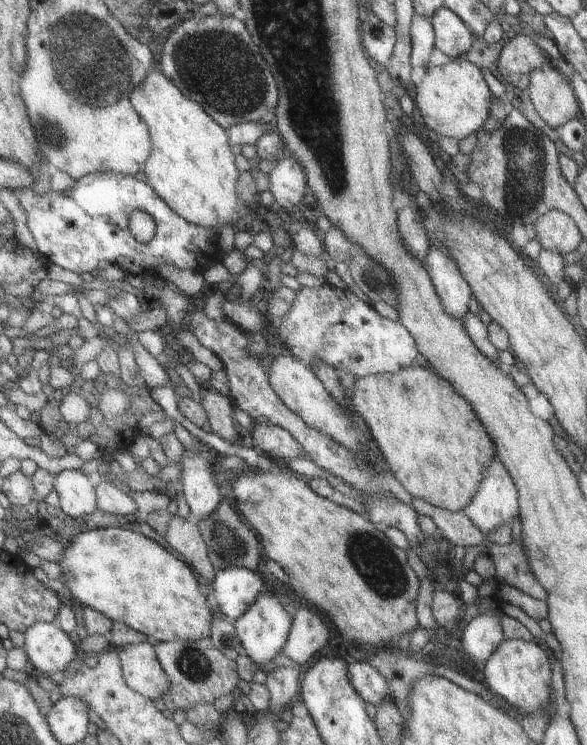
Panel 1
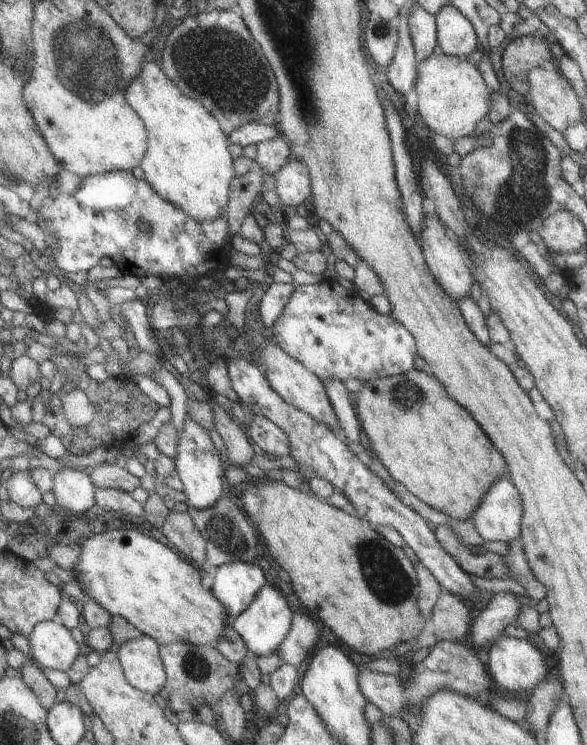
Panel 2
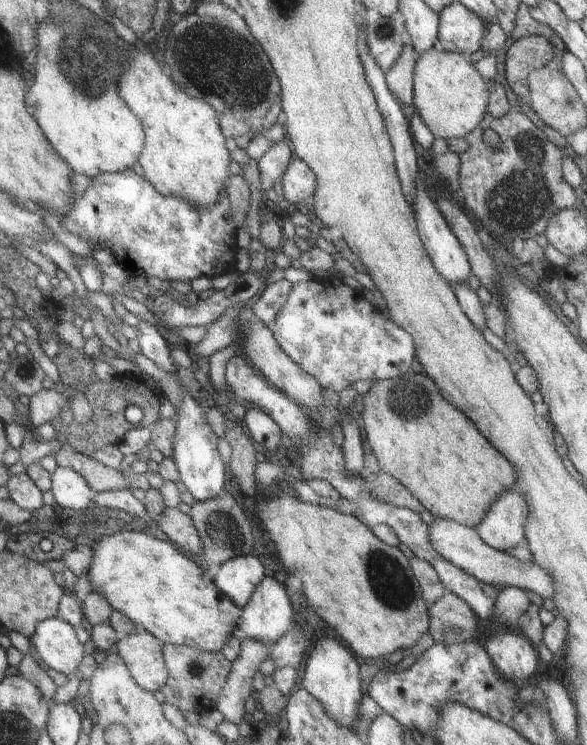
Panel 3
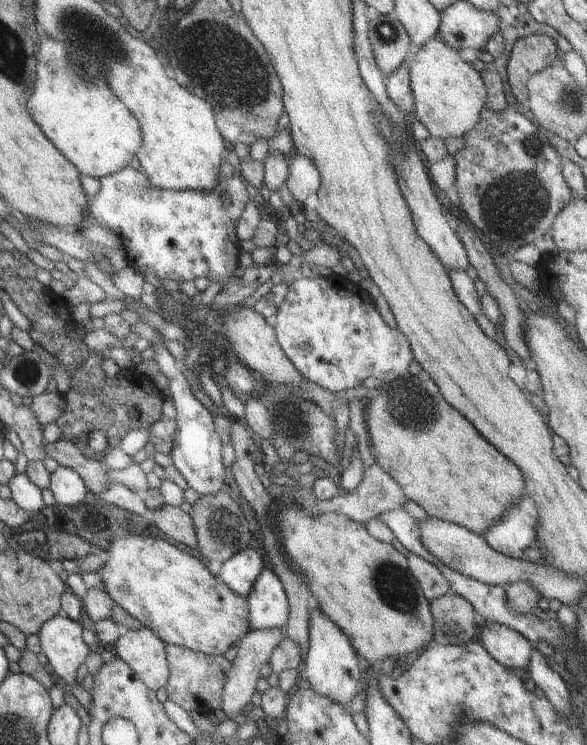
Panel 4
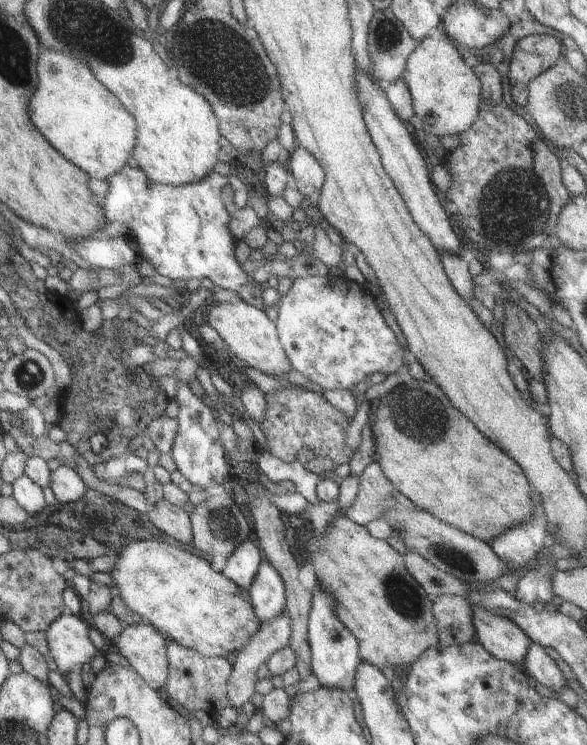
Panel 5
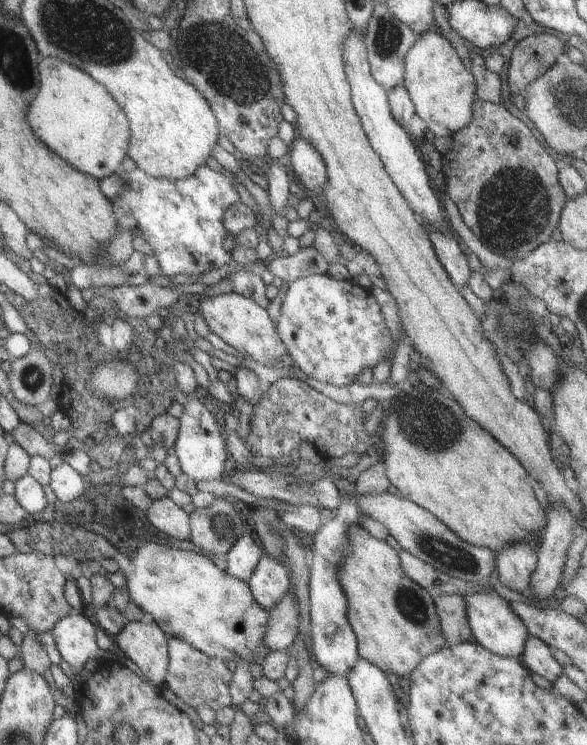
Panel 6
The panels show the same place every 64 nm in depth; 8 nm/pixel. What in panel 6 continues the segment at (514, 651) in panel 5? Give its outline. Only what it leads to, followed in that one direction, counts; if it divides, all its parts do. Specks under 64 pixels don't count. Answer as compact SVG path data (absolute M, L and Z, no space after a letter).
M492 588L481 590L481 592L471 592L462 596L462 599L465 603L465 616L472 632L472 640L493 654L518 658L528 632L510 604L499 597Z

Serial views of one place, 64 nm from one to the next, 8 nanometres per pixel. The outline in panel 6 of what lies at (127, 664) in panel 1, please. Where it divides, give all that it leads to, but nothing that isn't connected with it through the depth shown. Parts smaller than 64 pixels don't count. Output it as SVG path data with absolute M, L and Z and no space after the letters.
M146 618L141 621L129 621L113 636L116 653L129 658L139 670L146 676L149 684L159 689L164 682L164 676L168 667L167 636L153 621Z

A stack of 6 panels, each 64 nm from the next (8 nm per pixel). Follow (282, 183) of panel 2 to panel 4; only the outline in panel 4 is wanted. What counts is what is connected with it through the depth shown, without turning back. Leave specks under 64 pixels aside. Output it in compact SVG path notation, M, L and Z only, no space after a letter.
M292 153L287 161L287 178L283 186L291 192L296 205L300 207L301 202L309 194L316 194L320 185L320 174L314 162L311 162L306 156Z

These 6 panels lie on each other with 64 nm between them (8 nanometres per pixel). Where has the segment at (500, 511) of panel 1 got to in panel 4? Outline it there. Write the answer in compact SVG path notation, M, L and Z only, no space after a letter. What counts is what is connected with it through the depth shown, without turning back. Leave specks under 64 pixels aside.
M527 496L521 497L481 536L494 551L514 559L523 559L523 551L536 542L537 521L536 502Z

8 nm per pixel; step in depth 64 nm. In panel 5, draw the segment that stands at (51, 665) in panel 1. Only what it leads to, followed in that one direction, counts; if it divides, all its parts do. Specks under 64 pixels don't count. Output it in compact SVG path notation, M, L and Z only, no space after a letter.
M61 614L44 630L46 645L55 663L55 668L65 678L72 696L81 704L85 700L86 691L83 683L81 683L81 666L85 662L89 662L96 654L103 654L97 650L96 646L93 646L91 639L88 637L89 629L91 627L80 619L79 616Z

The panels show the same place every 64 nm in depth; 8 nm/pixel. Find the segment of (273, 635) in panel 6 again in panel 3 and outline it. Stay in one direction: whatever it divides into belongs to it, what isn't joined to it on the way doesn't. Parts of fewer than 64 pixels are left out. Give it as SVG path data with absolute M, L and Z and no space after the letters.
M240 639L240 650L232 661L224 685L220 690L213 708L217 709L225 720L239 724L244 713L243 704L251 694L251 679L258 671L261 661L264 661L270 652L271 646L259 642L257 639Z

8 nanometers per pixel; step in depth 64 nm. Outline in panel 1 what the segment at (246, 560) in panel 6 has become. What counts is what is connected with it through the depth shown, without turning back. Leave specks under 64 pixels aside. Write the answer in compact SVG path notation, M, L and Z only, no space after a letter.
M236 566L222 568L214 571L210 599L223 616L235 620L264 590L263 583L254 570Z

